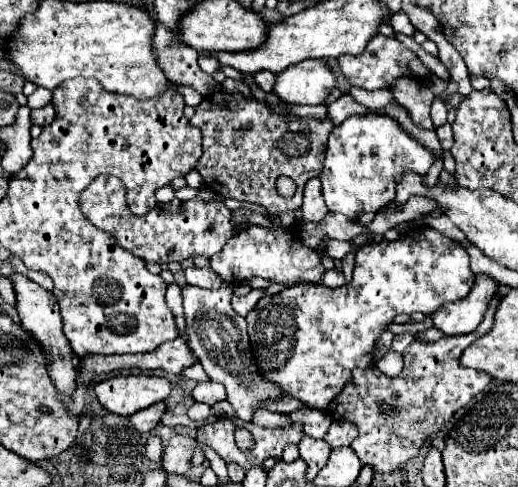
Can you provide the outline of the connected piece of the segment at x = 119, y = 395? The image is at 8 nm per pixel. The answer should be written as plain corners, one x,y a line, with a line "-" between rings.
115,376
95,384
99,402
119,416
131,416
169,396
171,382
159,376

